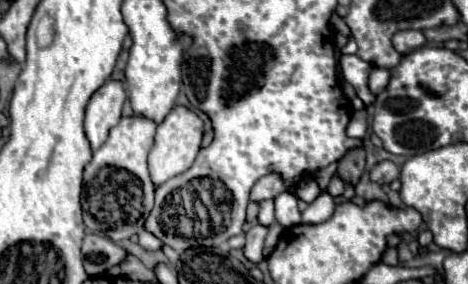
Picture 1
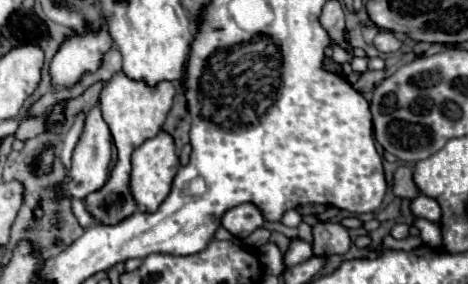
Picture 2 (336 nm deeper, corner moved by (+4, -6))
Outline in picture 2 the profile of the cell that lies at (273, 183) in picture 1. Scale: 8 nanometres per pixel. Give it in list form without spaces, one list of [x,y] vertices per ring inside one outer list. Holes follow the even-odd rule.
[[[252,203],[236,205],[236,207],[228,209],[220,219],[220,225],[238,239],[246,239],[250,233],[254,233],[258,227],[262,227],[262,223],[264,223],[264,217],[258,211],[258,207],[254,207]]]

